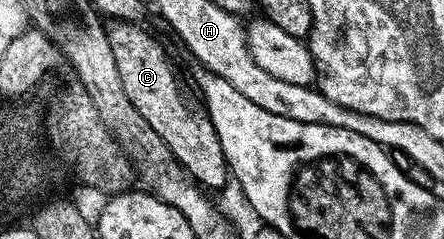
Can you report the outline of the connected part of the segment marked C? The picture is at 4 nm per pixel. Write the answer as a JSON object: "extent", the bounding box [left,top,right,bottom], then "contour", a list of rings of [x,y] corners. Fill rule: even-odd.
{"extent":[108,23,230,190],"contour":[[[113,23],[108,26],[111,51],[115,55],[115,67],[119,67],[119,79],[127,99],[135,103],[135,111],[151,123],[151,128],[175,155],[175,159],[191,174],[197,184],[206,190],[221,189],[230,184],[229,165],[225,162],[219,135],[213,129],[204,112],[193,113],[191,106],[181,94],[177,73],[165,54],[165,49],[137,23]]]}

